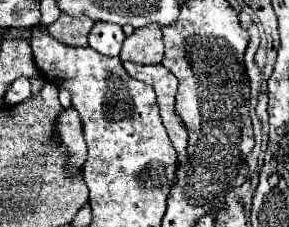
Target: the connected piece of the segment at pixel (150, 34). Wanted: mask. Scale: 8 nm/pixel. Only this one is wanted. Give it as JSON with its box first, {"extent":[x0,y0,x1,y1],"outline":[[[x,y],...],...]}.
{"extent":[120,24,164,64],"outline":[[[158,24],[134,30],[134,34],[124,40],[120,52],[120,58],[124,62],[134,64],[160,64],[162,56],[164,46],[162,46],[162,30],[158,28]]]}

